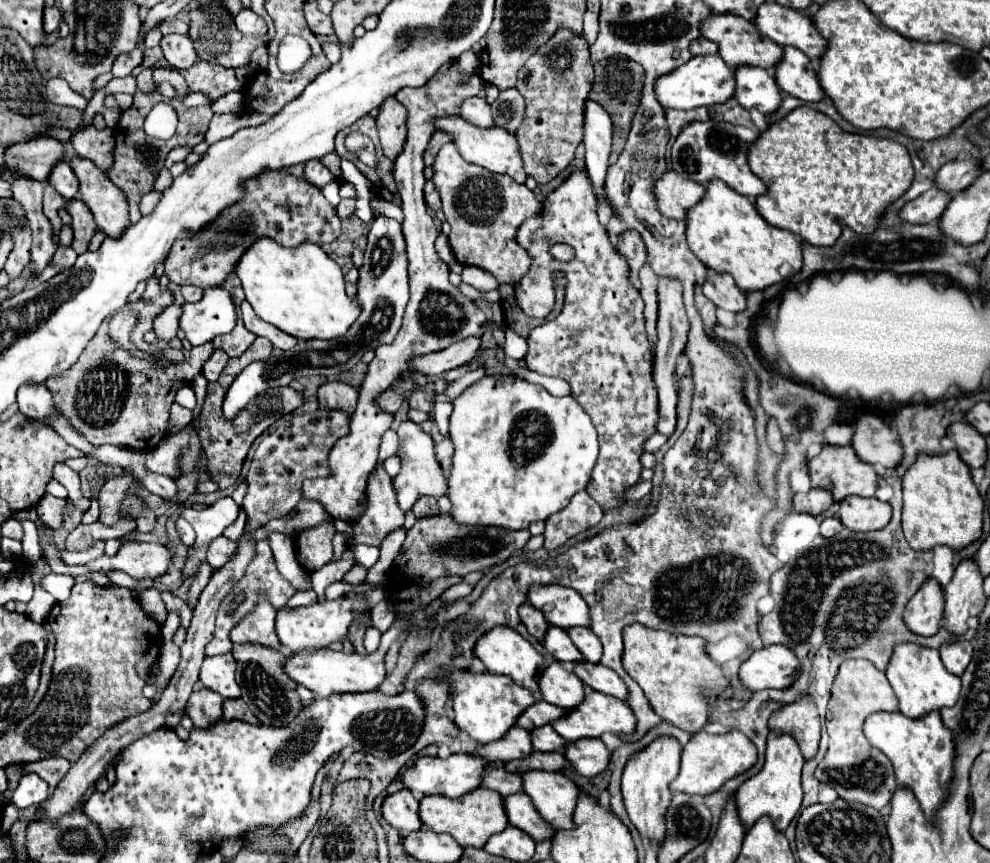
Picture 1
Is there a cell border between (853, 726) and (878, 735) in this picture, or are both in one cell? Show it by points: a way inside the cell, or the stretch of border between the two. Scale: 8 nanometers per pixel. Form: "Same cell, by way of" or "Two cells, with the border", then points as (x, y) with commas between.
Two cells, with the border (891, 760), (880, 749), (869, 743), (863, 731), (863, 725), (865, 719), (870, 714), (880, 713), (881, 711), (893, 712)

